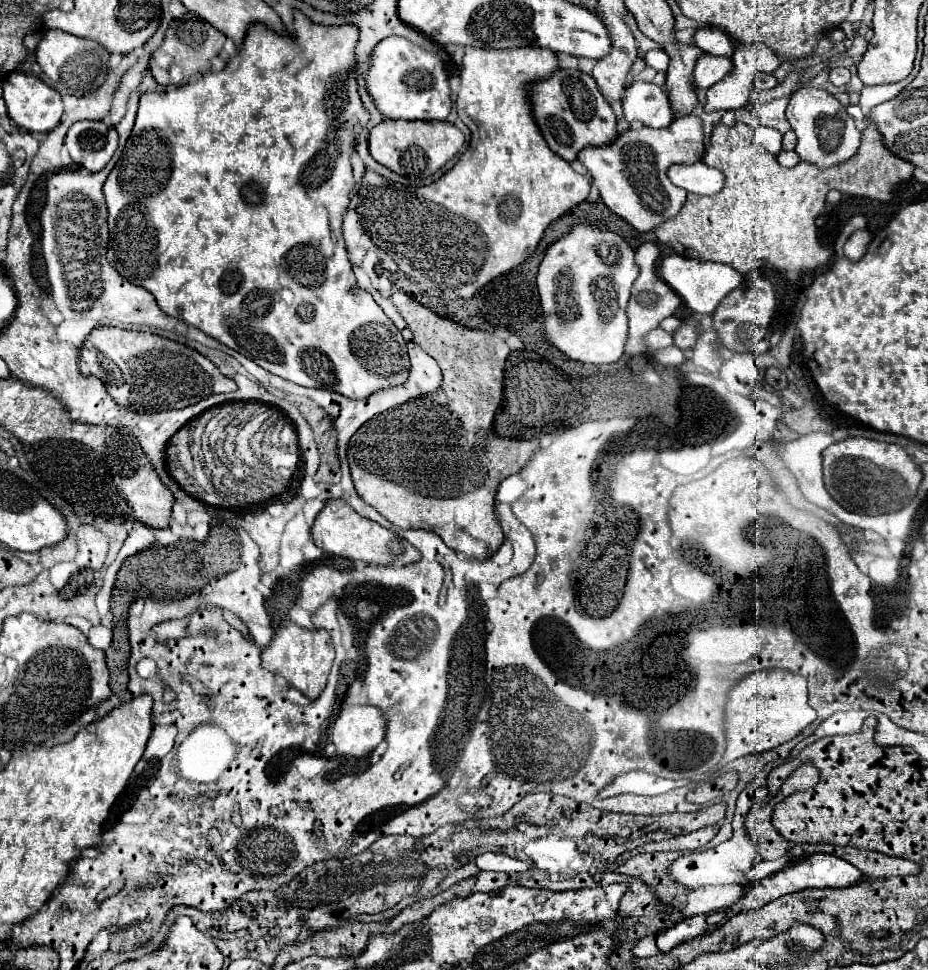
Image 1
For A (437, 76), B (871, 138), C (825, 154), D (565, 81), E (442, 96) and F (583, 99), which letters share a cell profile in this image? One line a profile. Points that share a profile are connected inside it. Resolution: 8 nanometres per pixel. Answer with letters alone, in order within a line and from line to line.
A E
B
C
D F

